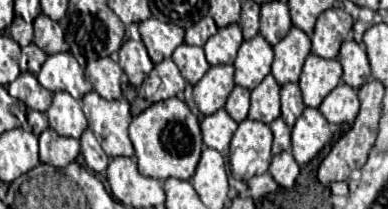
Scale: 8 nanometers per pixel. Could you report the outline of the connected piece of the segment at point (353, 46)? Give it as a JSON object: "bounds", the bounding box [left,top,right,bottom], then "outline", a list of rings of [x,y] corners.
{"bounds":[337,39,371,89],"outline":[[[349,39],[341,45],[341,51],[339,51],[337,59],[343,65],[343,81],[349,87],[359,89],[361,85],[371,81],[371,67],[369,67],[367,53],[353,39]]]}

